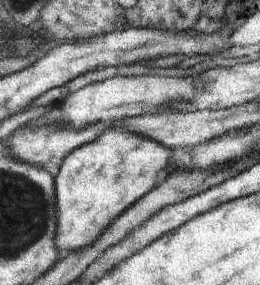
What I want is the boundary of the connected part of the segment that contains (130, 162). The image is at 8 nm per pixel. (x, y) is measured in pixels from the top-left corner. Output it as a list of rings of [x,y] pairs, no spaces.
[[[122,127],[106,129],[96,139],[70,151],[56,175],[57,237],[62,254],[88,248],[114,220],[156,185],[158,172],[170,165],[172,150],[150,137]]]

